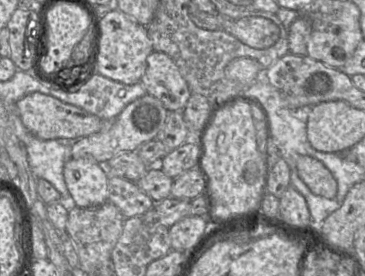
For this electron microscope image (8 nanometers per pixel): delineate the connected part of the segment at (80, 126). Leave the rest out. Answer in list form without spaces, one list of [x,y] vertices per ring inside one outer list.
[[[40,92],[30,93],[17,101],[16,107],[23,125],[42,140],[62,139],[76,141],[81,137],[98,133],[112,120],[102,120],[84,109],[67,104],[61,100]]]

